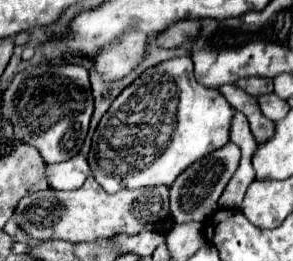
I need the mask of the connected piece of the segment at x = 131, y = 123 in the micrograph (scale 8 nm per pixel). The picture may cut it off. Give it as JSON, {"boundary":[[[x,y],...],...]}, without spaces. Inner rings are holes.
{"boundary":[[[171,58],[149,68],[149,72],[143,72],[129,88],[125,88],[115,98],[93,134],[93,144],[89,152],[91,172],[109,194],[119,192],[121,188],[145,188],[159,184],[171,186],[179,172],[189,168],[201,156],[227,144],[231,116],[233,108],[225,100],[225,96],[219,90],[201,86],[195,80],[191,58]]]}

